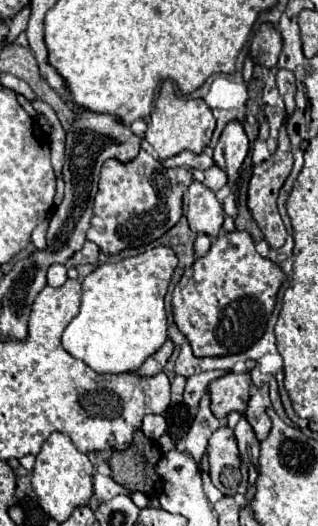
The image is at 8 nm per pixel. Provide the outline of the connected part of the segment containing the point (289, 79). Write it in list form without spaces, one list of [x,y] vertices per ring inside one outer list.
[[[278,70],[278,76],[276,76],[276,82],[278,82],[278,90],[280,90],[280,96],[284,98],[284,104],[286,104],[286,114],[290,116],[296,108],[296,102],[294,102],[294,96],[296,96],[296,78],[290,70]]]

